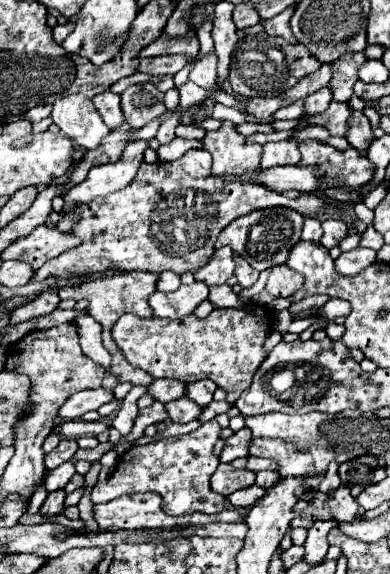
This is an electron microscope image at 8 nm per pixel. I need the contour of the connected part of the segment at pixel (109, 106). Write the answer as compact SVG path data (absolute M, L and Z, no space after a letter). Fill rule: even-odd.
M104 91L104 93L96 95L92 101L94 101L96 109L100 111L104 123L106 123L110 129L122 127L122 125L126 123L124 115L122 115L122 109L120 109L120 95L116 95L116 93L112 93L112 91Z

